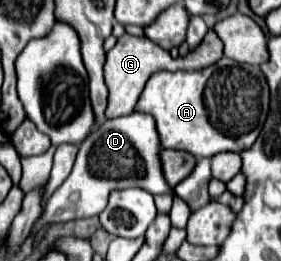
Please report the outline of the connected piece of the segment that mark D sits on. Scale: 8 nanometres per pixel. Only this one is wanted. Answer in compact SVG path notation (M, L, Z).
M133 112L127 116L105 120L91 130L91 134L79 146L73 172L49 198L45 214L35 224L31 236L35 236L35 232L47 222L57 224L75 218L99 216L107 206L113 190L123 190L131 186L143 188L153 196L173 194L161 168L161 142L157 136L155 120L151 114L145 112Z

